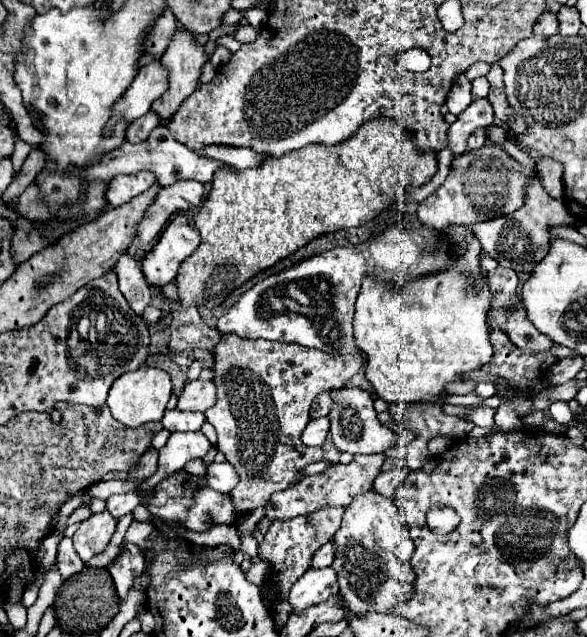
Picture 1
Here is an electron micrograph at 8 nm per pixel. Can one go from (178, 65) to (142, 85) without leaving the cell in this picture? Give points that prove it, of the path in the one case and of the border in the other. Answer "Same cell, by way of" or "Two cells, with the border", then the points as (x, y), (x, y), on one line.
Two cells, with the border (150, 111), (153, 102), (161, 98), (168, 90), (169, 69), (166, 69), (166, 66), (162, 65), (160, 60)

